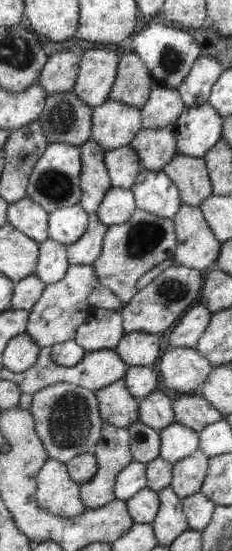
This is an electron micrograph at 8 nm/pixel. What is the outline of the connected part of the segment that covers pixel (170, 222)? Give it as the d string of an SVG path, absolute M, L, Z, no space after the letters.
M138 209L129 222L109 227L102 254L93 266L101 285L110 287L111 291L119 295L125 307L138 293L138 283L143 275L167 259L173 258L177 246L178 234L174 219Z

